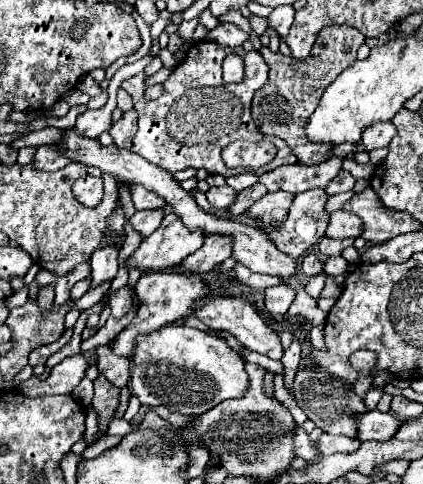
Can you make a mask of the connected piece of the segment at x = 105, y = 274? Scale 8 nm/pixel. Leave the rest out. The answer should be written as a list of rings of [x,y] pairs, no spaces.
[[[101,247],[93,253],[91,257],[91,289],[99,287],[105,281],[113,281],[117,271],[119,271],[119,263],[117,263],[117,249],[115,247]]]

